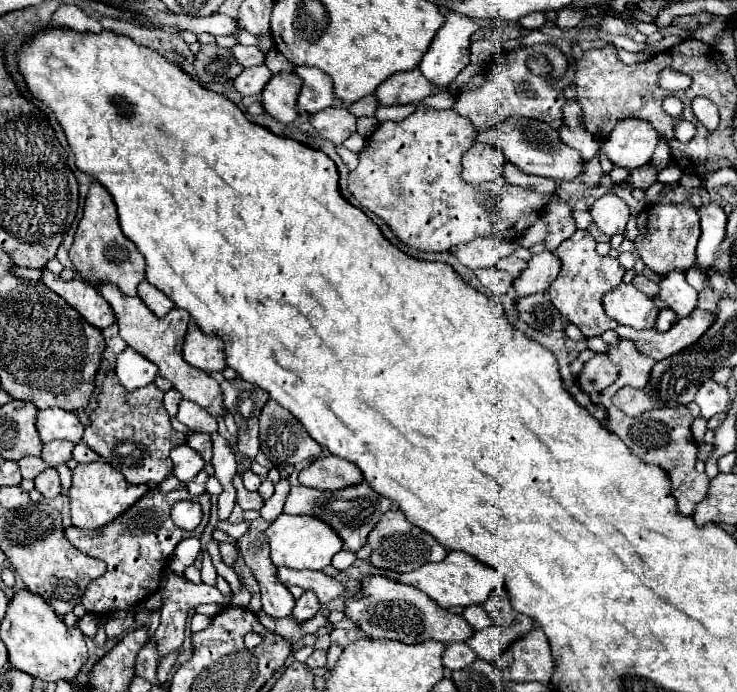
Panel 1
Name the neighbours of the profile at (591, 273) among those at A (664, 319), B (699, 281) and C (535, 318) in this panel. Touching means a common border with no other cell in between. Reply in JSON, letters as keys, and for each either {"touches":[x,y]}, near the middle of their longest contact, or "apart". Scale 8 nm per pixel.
{"A":"apart","B":"apart","C":{"touches":[556,307]}}

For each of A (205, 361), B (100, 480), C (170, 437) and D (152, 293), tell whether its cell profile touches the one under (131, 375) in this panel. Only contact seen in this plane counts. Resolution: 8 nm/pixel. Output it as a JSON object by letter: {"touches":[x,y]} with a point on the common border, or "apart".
{"A":"apart","B":"apart","C":{"touches":[125,387]},"D":"apart"}

